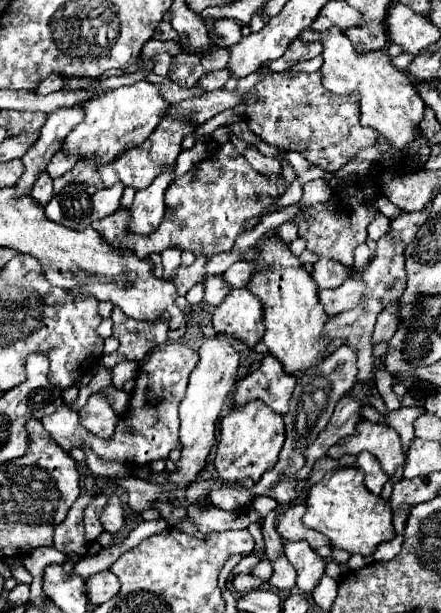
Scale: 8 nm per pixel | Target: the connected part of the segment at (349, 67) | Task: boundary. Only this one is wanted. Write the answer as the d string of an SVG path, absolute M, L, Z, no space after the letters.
M307 27L301 31L299 39L305 43L319 41L323 45L323 65L319 73L325 89L337 95L361 95L361 123L365 123L365 127L377 129L395 147L407 147L407 143L413 141L413 127L417 127L423 119L425 103L417 91L413 91L413 79L401 69L393 67L391 57L385 51L359 53L353 49L349 37L345 35L345 29L341 27L331 27L325 33Z

